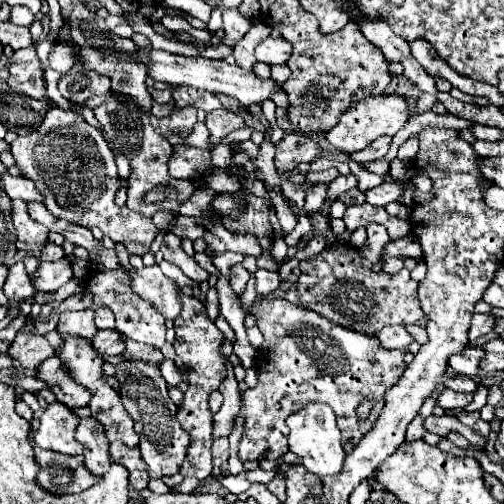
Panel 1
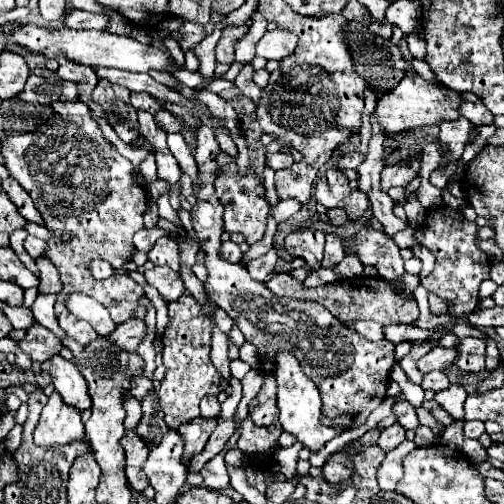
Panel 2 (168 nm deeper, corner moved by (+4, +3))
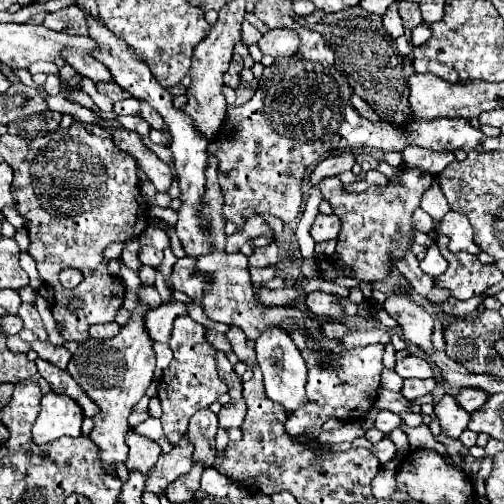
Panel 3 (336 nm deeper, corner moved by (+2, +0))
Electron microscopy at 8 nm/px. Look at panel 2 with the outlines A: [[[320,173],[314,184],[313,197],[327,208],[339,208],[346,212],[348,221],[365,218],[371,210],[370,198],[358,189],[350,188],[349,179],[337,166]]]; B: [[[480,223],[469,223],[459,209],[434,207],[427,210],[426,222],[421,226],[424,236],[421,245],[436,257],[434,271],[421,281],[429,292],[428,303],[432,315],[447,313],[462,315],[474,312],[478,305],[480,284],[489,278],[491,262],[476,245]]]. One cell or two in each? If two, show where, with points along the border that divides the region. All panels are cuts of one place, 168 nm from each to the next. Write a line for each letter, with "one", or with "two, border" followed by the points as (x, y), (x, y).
A: one
B: two, border (429, 292), (433, 292), (443, 298), (448, 303), (449, 312)

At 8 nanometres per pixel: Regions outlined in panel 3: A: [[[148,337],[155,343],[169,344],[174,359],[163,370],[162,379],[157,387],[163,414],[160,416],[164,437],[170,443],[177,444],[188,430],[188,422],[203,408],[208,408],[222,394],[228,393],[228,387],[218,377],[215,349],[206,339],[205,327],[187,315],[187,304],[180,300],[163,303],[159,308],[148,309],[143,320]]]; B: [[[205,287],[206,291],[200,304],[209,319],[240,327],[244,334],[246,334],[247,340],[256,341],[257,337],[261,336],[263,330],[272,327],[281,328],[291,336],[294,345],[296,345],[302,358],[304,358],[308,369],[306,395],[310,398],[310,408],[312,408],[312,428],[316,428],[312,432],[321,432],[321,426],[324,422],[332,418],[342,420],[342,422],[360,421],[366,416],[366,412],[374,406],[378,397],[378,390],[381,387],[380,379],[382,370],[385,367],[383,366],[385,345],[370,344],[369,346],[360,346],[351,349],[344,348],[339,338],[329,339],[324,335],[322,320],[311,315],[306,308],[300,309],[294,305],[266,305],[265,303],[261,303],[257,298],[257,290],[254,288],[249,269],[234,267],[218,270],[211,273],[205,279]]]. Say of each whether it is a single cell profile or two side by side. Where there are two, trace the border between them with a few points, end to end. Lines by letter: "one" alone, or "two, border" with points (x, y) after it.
A: two, border (186, 315), (180, 314), (173, 321), (167, 342)
B: one

